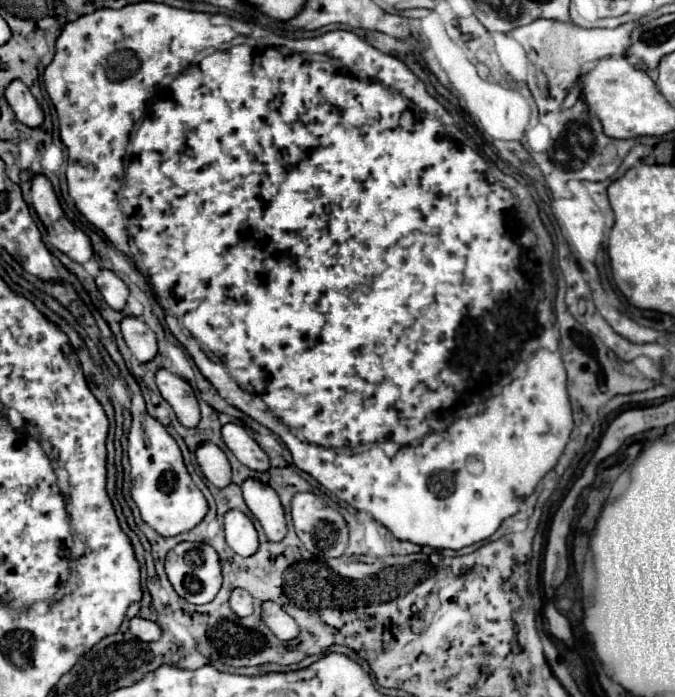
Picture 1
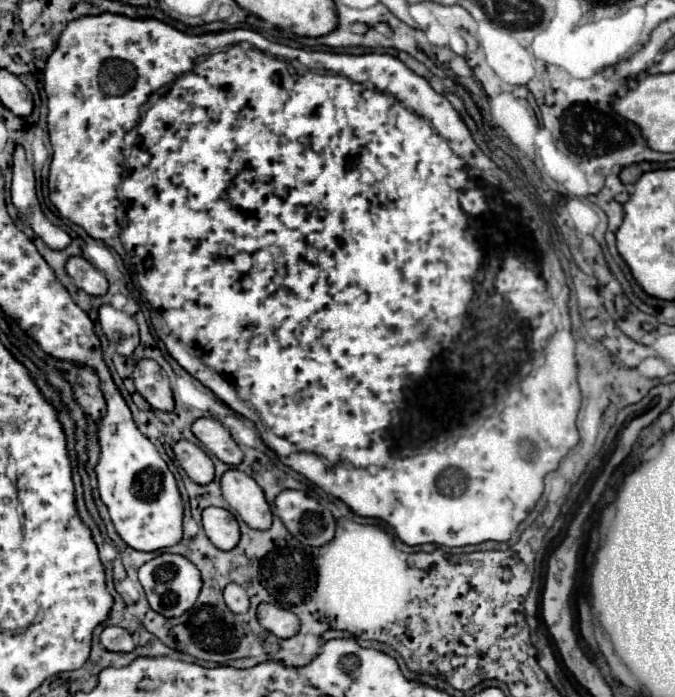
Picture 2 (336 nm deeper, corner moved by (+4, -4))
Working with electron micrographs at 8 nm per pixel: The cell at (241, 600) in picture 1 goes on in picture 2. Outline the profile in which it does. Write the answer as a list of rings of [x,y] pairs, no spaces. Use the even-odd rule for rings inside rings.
[[[228,584],[226,590],[224,590],[224,600],[226,600],[226,606],[234,612],[234,614],[246,614],[248,608],[250,608],[250,600],[248,600],[248,594],[242,586],[238,584]]]

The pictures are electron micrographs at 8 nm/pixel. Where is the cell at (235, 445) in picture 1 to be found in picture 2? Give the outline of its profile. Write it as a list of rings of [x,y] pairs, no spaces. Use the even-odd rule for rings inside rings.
[[[198,418],[192,424],[192,432],[224,464],[236,468],[242,462],[244,452],[232,440],[226,426],[222,422],[218,422],[216,418]]]

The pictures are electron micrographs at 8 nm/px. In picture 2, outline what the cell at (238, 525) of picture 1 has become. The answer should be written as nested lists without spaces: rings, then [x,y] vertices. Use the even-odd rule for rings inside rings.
[[[206,508],[202,524],[210,542],[220,550],[232,550],[240,542],[240,528],[236,518],[224,508]]]

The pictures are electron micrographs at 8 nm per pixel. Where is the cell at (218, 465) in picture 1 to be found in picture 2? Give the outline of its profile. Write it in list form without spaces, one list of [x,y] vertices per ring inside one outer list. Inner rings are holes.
[[[178,440],[174,446],[176,460],[184,468],[184,472],[194,480],[196,484],[210,484],[214,480],[214,464],[208,458],[204,450],[200,450],[196,444]]]

